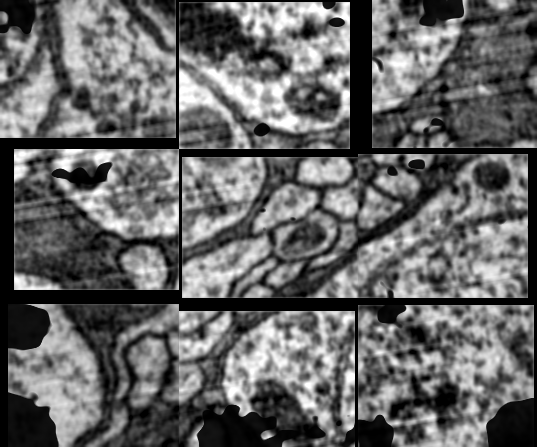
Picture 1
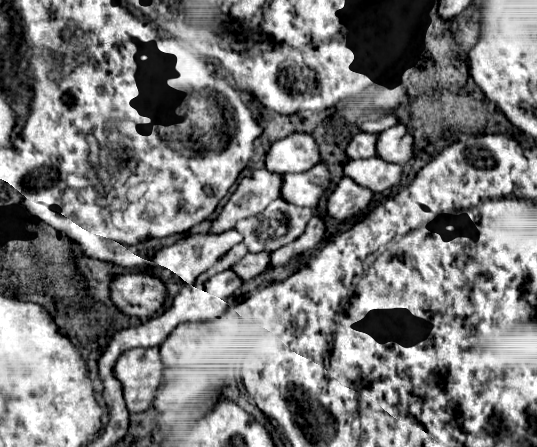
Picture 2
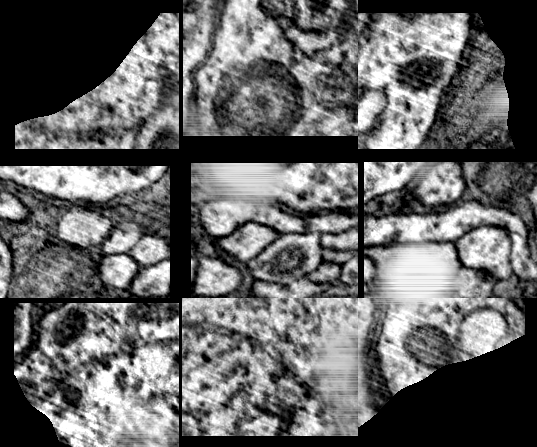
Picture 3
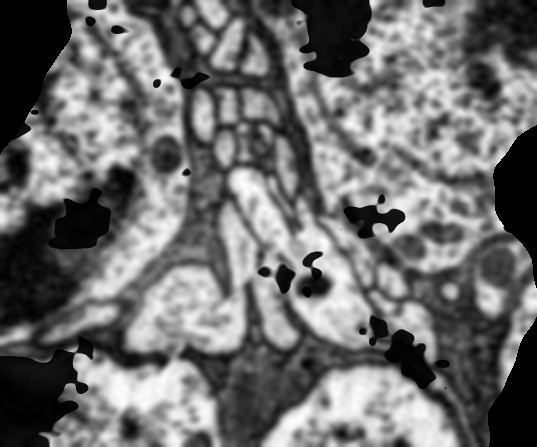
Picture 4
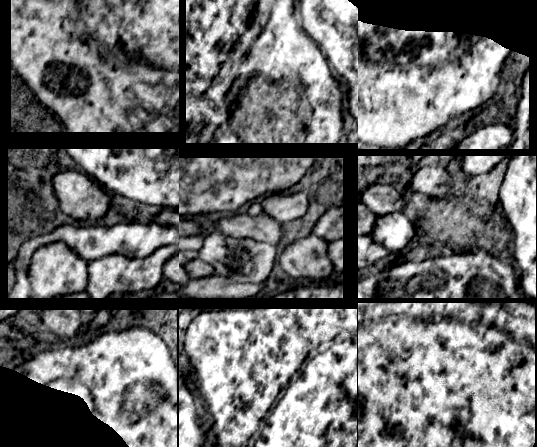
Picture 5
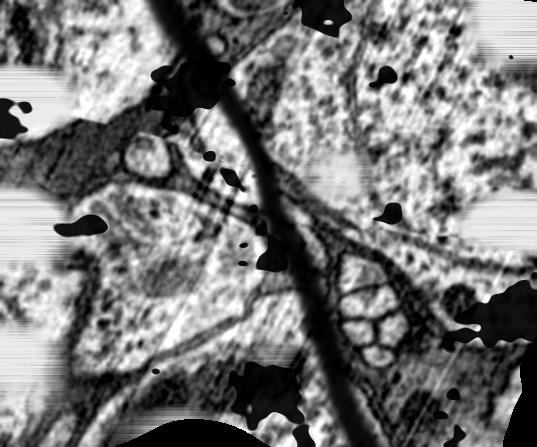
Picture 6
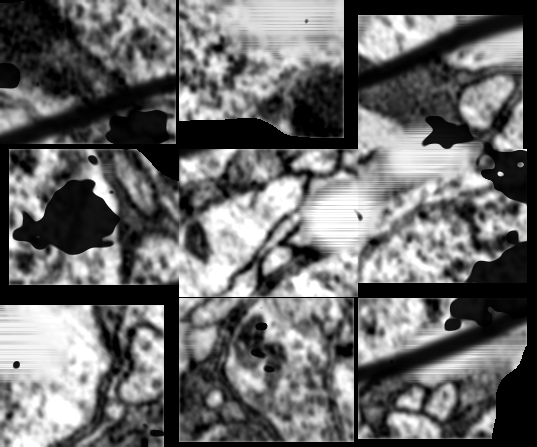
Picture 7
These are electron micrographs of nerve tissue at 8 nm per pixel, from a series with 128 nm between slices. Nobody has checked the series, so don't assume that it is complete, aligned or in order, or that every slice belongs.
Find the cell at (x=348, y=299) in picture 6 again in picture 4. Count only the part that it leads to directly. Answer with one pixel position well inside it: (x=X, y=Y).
(x=226, y=58)

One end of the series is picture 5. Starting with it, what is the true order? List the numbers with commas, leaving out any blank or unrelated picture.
5, 3, 2, 1, 6, 7, 4

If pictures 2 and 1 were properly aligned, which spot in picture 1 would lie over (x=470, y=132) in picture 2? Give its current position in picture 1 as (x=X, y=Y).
(x=501, y=141)

